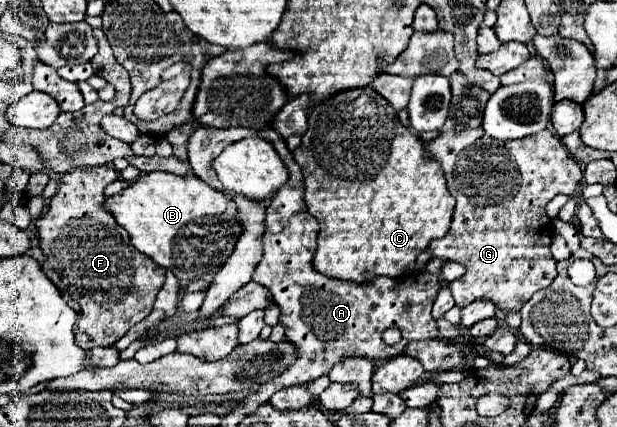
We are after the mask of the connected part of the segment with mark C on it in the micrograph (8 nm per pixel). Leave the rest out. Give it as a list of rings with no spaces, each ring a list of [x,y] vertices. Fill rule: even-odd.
[[[372,86],[368,88],[352,88],[344,92],[336,92],[324,102],[318,102],[310,114],[308,114],[308,130],[302,136],[300,148],[294,150],[294,160],[300,164],[302,172],[306,172],[304,180],[304,200],[308,206],[308,212],[318,218],[320,232],[318,232],[318,250],[314,256],[314,268],[330,278],[340,280],[352,280],[352,282],[370,282],[372,276],[390,276],[390,278],[402,278],[415,271],[416,256],[430,244],[432,238],[442,238],[452,222],[452,210],[454,210],[454,198],[450,196],[444,180],[444,172],[436,160],[432,160],[426,154],[424,142],[410,132],[410,128],[402,126],[398,120],[398,112],[384,100]]]

